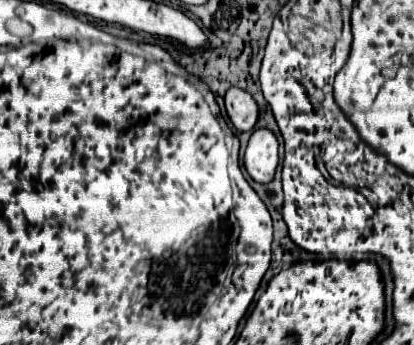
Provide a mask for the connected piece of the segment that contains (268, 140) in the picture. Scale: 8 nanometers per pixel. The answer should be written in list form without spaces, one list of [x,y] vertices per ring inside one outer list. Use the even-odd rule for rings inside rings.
[[[256,129],[248,141],[244,167],[258,183],[270,183],[278,165],[278,141],[270,129]]]

